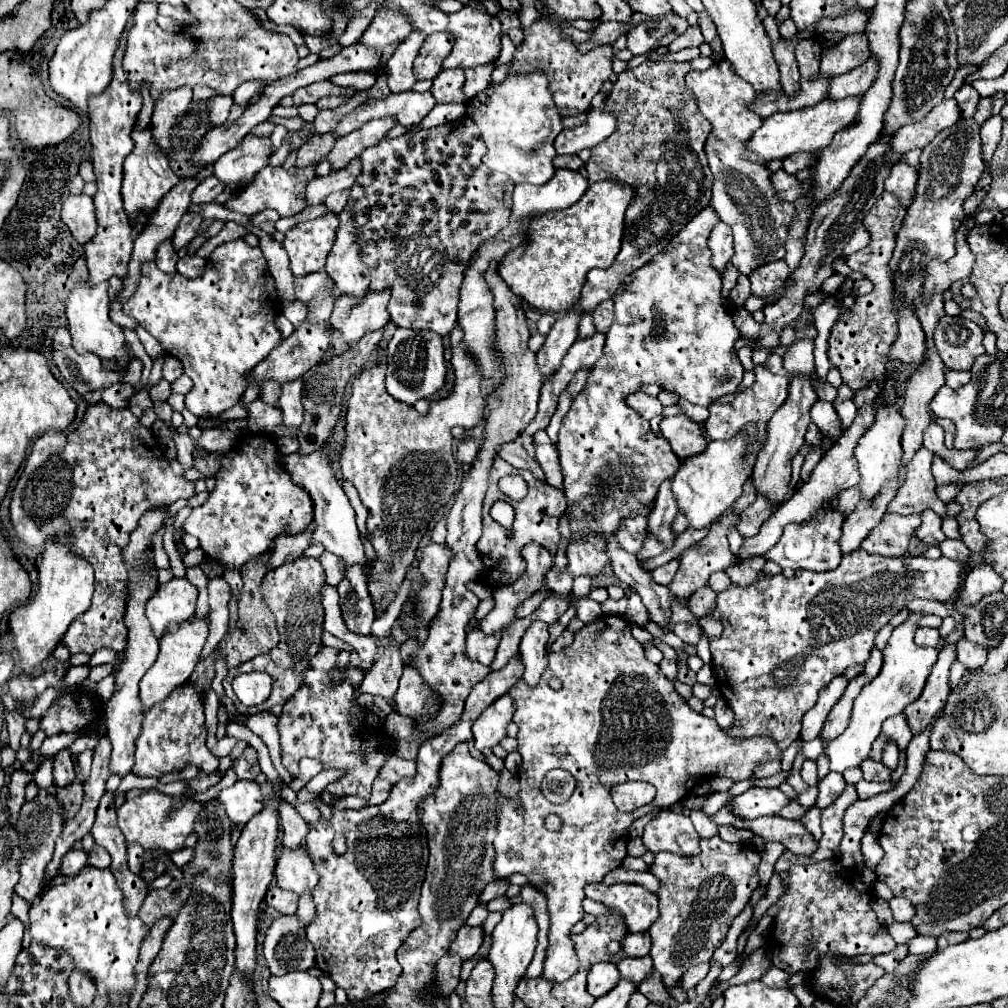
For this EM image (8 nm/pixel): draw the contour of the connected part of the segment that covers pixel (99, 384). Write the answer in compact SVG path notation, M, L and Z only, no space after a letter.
M57 329L53 337L53 361L59 367L63 379L79 393L107 389L113 383L139 383L143 363L135 359L125 375L103 371L101 361L95 355L77 355L71 345L71 335L67 329Z

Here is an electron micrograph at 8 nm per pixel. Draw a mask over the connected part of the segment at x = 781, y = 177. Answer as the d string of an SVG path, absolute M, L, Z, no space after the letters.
M783 169L773 173L773 187L781 195L781 199L785 199L789 203L793 203L801 195L801 181L795 175L785 173Z

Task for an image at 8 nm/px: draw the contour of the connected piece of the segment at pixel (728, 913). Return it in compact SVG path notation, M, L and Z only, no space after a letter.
M719 835L701 841L701 855L681 857L657 853L651 873L661 881L659 919L651 925L651 957L663 977L663 985L673 987L681 975L699 963L709 963L713 951L723 943L733 919L743 911L751 893L759 885L757 867L761 857L745 843L725 843Z

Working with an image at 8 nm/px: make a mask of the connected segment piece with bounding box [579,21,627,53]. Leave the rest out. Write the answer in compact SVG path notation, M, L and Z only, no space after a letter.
M609 21L601 23L601 27L591 35L591 39L579 45L579 53L589 53L593 47L605 45L605 43L607 43L607 45L613 45L615 39L617 39L619 35L623 35L625 29L627 29L627 27L621 25L621 23L609 23Z

